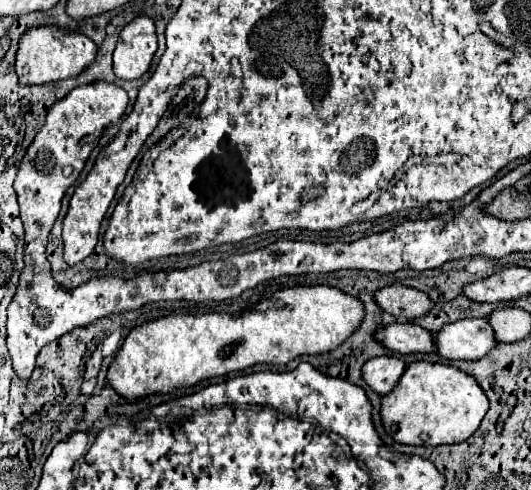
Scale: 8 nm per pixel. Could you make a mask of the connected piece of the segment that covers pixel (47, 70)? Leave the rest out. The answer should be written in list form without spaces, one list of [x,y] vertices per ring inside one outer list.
[[[58,26],[30,28],[20,38],[20,48],[16,54],[18,80],[26,86],[26,84],[46,84],[54,80],[74,78],[96,58],[96,50],[98,50],[96,44],[78,32],[70,32]]]

